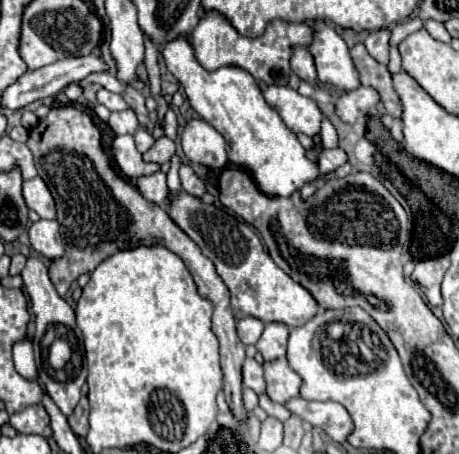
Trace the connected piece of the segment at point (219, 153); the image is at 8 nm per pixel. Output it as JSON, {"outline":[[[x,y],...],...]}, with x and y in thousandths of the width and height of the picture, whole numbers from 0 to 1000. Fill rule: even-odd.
{"outline":[[[447,262],[407,267],[394,311],[399,311],[403,341],[420,359],[438,359],[464,372],[490,368],[495,359],[490,306]]]}

